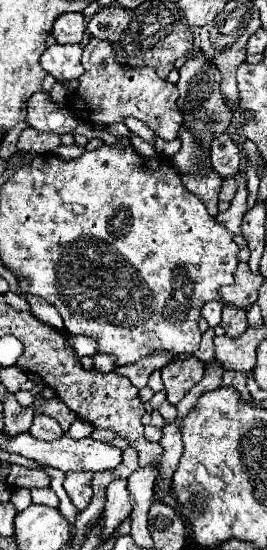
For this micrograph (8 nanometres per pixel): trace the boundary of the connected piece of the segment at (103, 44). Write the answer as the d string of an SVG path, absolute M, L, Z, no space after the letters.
M90 38L82 54L84 74L78 78L78 88L72 96L72 112L80 122L110 126L126 118L138 118L156 132L162 140L174 140L182 126L182 114L176 106L178 92L168 80L162 80L152 66L122 66L116 64L112 42Z

